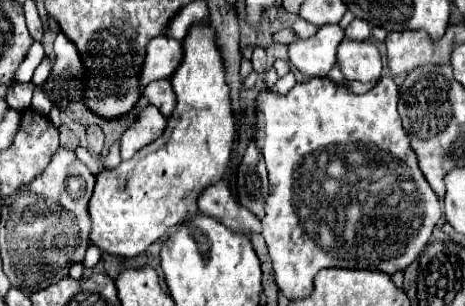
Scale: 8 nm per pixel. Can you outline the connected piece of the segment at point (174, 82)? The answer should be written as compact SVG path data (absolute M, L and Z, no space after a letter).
M210 21L196 23L188 29L182 45L184 61L180 69L176 69L176 75L170 77L170 85L176 93L176 107L172 111L172 117L166 119L164 133L150 145L144 145L132 159L122 161L116 169L104 169L96 177L96 187L88 203L88 211L92 219L90 243L100 251L120 257L140 255L152 243L160 241L180 223L184 223L190 215L198 213L196 199L200 197L200 193L204 193L204 189L208 189L208 185L224 181L226 169L232 159L232 147L238 137L238 125L230 101L230 87L226 83L226 69L216 29L210 25Z

